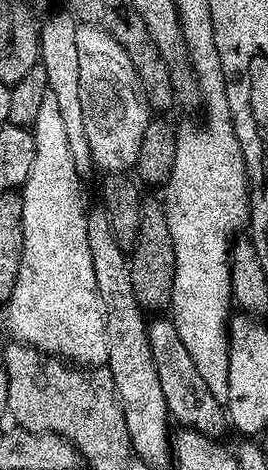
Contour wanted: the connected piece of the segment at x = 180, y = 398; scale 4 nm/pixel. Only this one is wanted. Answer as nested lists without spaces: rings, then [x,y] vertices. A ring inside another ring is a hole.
[[[163,315],[156,317],[159,317],[156,321],[153,321],[153,319],[147,321],[149,351],[153,351],[153,363],[157,367],[157,380],[161,383],[161,392],[165,395],[165,407],[167,408],[170,420],[174,424],[176,421],[176,426],[192,429],[206,437],[222,438],[224,436],[222,433],[228,432],[229,429],[229,422],[224,406],[205,387],[201,374],[198,373],[197,366],[193,364],[193,359],[189,356],[189,351],[185,347],[184,341],[182,341],[181,335],[177,335],[175,322]]]

